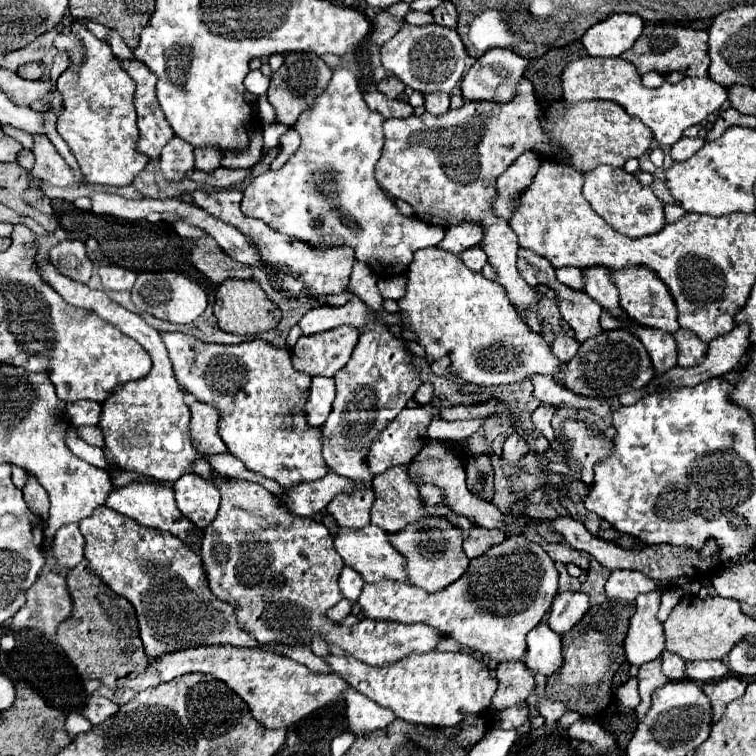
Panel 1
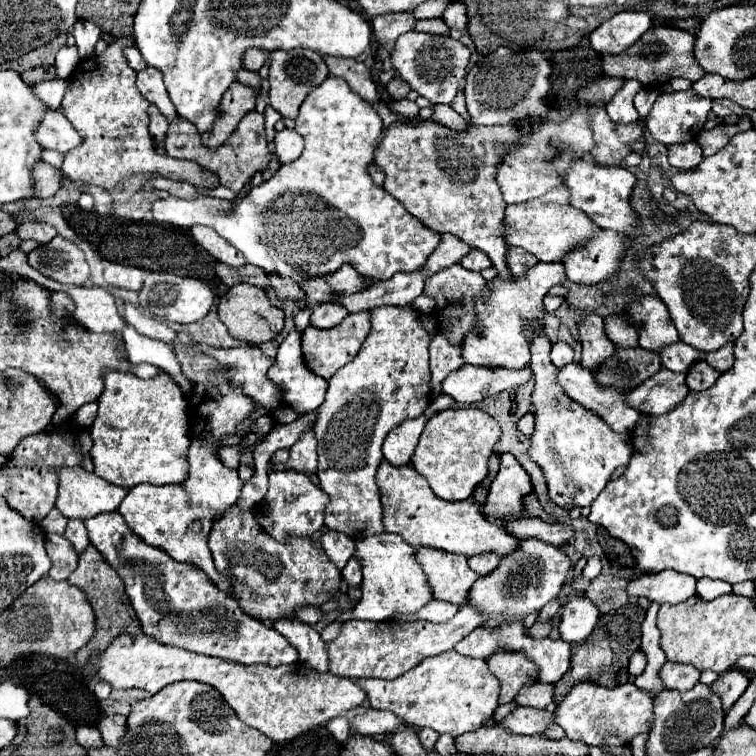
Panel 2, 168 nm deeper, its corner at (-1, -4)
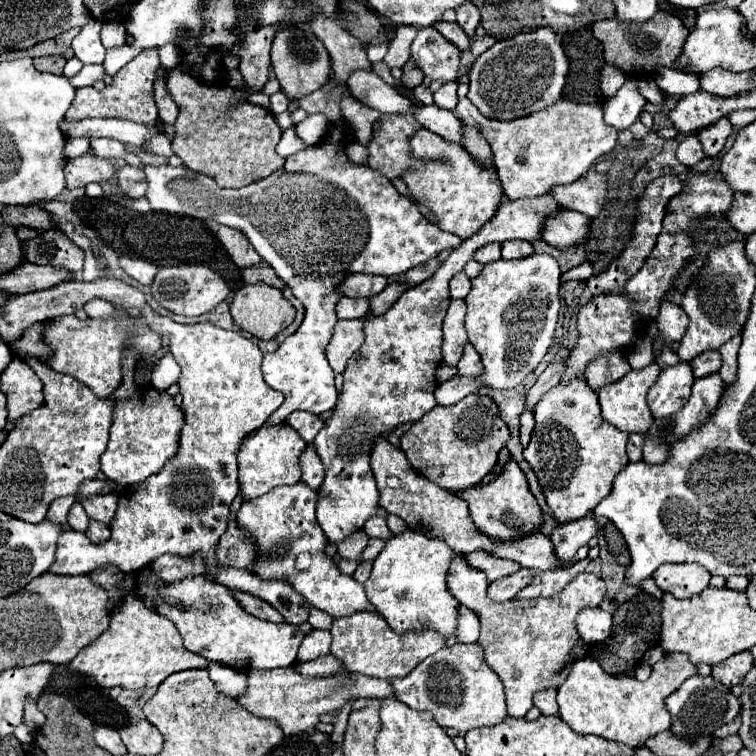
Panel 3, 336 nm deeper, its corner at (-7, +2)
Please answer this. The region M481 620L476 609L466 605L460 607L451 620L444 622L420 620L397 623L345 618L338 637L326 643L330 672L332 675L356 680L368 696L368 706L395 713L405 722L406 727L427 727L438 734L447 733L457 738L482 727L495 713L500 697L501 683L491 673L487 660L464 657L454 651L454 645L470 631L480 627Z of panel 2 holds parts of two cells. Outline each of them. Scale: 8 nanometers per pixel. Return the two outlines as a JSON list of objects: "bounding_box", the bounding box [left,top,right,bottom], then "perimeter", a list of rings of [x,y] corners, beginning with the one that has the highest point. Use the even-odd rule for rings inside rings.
[{"bounding_box":[326,605,481,680],"perimeter":[[[466,605],[459,608],[451,620],[444,622],[429,621],[367,621],[347,618],[338,637],[326,643],[330,657],[332,675],[360,679],[391,680],[404,675],[427,657],[440,655],[444,651],[454,650],[454,645],[470,631],[480,627],[481,617],[474,609]]]},{"bounding_box":[356,650,501,738],"perimeter":[[[454,650],[444,651],[440,655],[427,657],[413,669],[399,675],[396,679],[384,680],[368,677],[356,679],[357,684],[368,696],[368,706],[373,709],[391,711],[405,722],[406,727],[427,727],[438,734],[449,734],[457,738],[469,731],[482,727],[484,722],[495,713],[501,691],[501,683],[491,670],[487,660],[464,657]]]}]

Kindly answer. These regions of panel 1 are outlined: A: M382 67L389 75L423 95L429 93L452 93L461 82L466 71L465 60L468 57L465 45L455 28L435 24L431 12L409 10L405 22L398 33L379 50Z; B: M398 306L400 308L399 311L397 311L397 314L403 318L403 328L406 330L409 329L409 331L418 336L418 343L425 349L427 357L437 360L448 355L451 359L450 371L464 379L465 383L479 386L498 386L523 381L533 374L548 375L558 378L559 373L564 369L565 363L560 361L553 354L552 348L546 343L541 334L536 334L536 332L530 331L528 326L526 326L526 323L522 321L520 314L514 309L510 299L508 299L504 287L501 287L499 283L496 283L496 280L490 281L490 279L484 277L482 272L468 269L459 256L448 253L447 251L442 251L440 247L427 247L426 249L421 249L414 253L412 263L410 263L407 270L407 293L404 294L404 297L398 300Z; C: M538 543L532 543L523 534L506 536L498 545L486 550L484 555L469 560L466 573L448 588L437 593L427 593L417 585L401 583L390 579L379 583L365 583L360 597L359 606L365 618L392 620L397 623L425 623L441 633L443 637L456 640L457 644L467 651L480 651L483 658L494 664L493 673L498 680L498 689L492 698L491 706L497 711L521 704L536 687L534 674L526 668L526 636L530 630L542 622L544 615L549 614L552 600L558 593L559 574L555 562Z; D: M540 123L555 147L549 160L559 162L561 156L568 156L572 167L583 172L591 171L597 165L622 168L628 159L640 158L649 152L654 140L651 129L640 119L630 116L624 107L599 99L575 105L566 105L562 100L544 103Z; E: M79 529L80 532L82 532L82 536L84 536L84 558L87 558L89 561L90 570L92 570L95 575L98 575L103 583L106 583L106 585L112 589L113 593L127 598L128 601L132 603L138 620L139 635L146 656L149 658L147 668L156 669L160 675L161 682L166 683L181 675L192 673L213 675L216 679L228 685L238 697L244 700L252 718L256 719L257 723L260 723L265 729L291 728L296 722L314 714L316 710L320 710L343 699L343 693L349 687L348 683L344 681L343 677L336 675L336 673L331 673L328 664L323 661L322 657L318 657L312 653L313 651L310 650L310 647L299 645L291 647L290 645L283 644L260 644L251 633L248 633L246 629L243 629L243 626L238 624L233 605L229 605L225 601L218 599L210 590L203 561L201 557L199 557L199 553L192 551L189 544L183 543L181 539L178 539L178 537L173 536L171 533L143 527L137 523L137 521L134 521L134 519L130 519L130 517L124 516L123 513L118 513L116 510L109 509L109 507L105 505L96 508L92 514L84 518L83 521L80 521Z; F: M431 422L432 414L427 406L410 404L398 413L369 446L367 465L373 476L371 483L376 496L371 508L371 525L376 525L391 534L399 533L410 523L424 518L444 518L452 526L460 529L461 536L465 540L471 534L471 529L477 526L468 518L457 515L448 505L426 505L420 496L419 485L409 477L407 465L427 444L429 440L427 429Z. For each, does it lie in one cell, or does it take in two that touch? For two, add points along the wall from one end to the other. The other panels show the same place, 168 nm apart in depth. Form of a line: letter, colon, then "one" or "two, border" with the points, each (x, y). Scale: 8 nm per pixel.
A: two, border (405, 22), (408, 21), (417, 25), (434, 24)
B: one
C: two, border (523, 662), (521, 660), (506, 660), (494, 665)
D: one
E: two, border (149, 660), (202, 644), (232, 644), (263, 647), (305, 664), (315, 672), (330, 672)
F: two, border (406, 466), (392, 466), (373, 476)

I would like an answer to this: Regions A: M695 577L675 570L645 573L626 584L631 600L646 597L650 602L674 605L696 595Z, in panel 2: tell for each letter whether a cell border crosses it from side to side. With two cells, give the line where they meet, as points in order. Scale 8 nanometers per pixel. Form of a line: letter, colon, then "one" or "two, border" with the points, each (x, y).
A: one

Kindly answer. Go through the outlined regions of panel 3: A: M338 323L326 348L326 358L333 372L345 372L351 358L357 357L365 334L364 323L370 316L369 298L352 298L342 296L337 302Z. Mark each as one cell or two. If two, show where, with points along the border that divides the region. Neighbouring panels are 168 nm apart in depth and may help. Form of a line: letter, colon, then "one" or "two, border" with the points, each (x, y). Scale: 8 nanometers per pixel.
A: two, border (366, 318), (352, 318), (338, 320)

